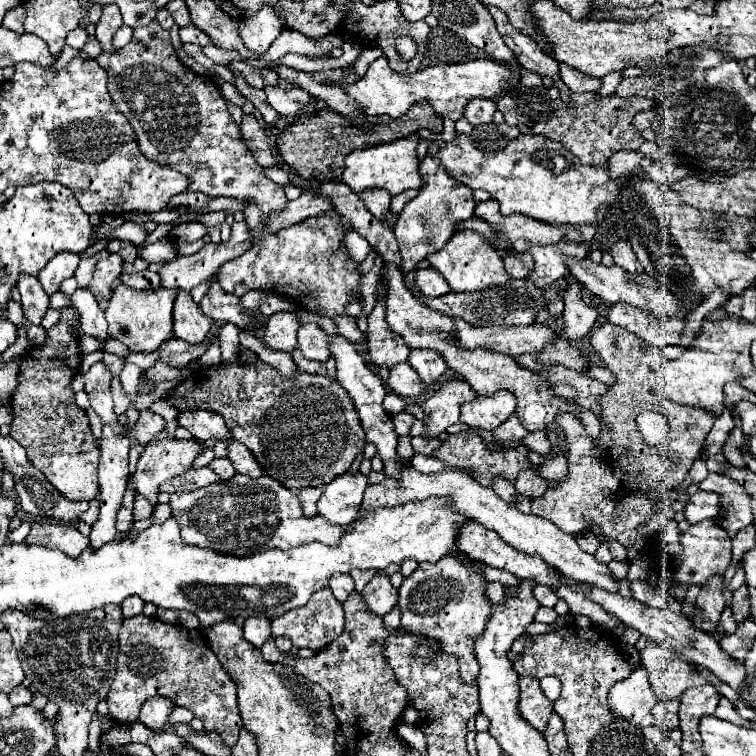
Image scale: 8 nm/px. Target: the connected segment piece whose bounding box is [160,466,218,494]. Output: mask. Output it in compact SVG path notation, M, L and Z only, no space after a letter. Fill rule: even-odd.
M210 466L190 468L184 474L180 474L180 476L172 478L172 480L164 482L160 486L160 492L168 492L168 494L174 494L174 492L192 492L192 490L210 486L214 482L218 482L218 476L214 474L214 470Z

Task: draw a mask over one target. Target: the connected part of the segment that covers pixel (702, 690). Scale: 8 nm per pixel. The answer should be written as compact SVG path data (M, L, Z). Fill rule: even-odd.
M712 684L692 686L684 690L684 694L680 696L680 730L684 740L688 740L686 752L692 752L698 748L698 744L694 744L694 738L698 734L700 718L704 714L714 714L718 700L720 700L720 694Z

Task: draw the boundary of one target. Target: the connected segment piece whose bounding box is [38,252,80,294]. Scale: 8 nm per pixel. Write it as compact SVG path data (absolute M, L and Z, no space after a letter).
M64 252L64 254L56 254L52 258L52 262L48 262L48 266L44 266L44 270L38 274L44 290L48 294L56 292L60 288L60 282L68 276L74 276L74 270L78 266L80 254L72 254L72 252Z

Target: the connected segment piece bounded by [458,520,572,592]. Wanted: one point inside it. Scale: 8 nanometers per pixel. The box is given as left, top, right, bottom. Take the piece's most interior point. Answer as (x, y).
(479, 543)

